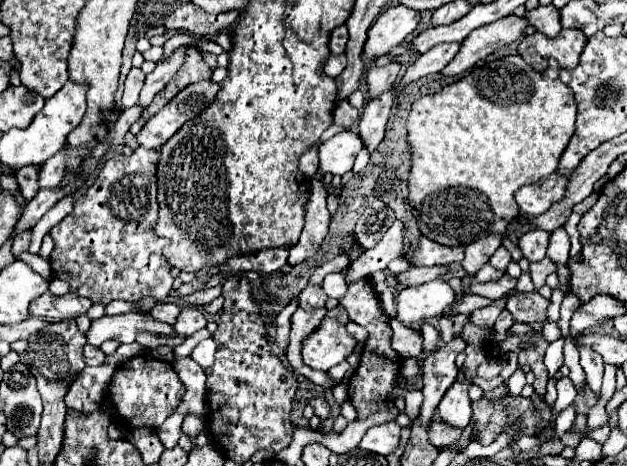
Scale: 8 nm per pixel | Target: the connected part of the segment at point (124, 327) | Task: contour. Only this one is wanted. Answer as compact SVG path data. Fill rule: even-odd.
M125 313L125 315L103 315L101 319L91 321L91 327L85 333L85 337L91 345L101 345L103 341L110 339L115 339L120 343L133 343L139 329L153 331L165 337L175 335L171 325L155 321L151 315Z

